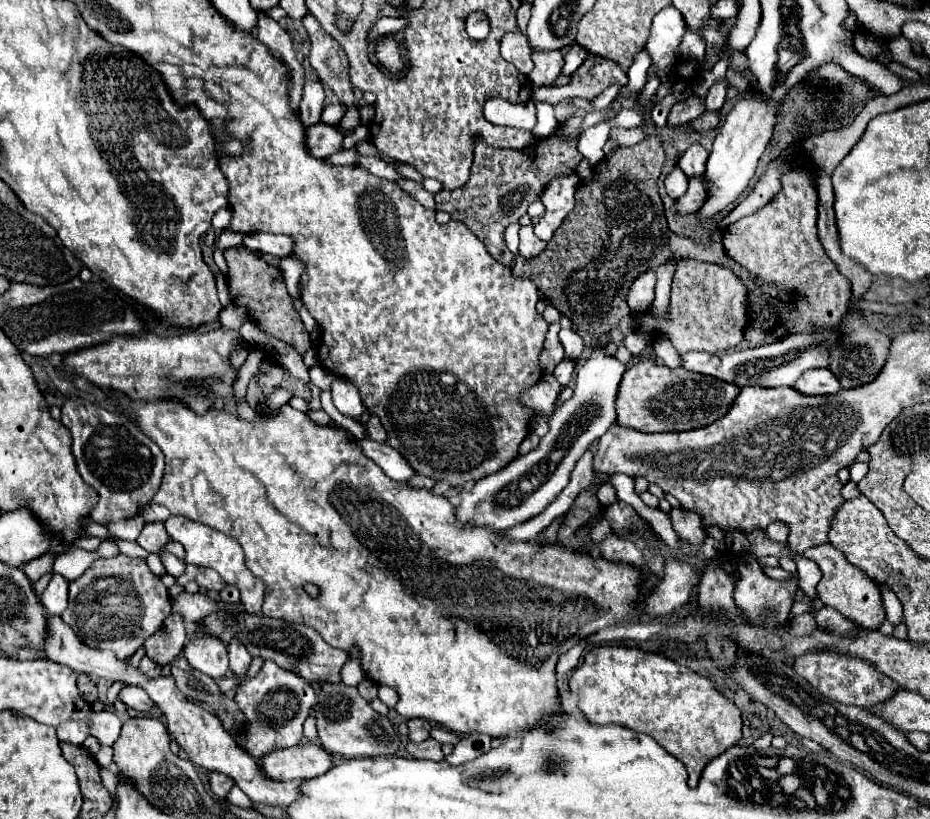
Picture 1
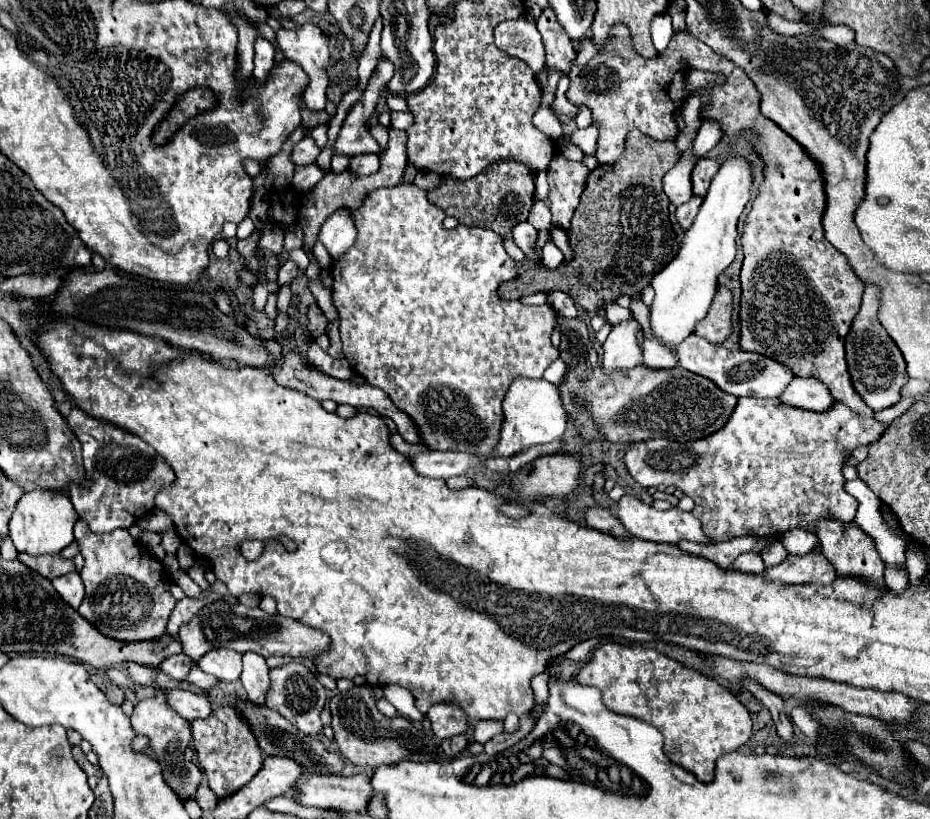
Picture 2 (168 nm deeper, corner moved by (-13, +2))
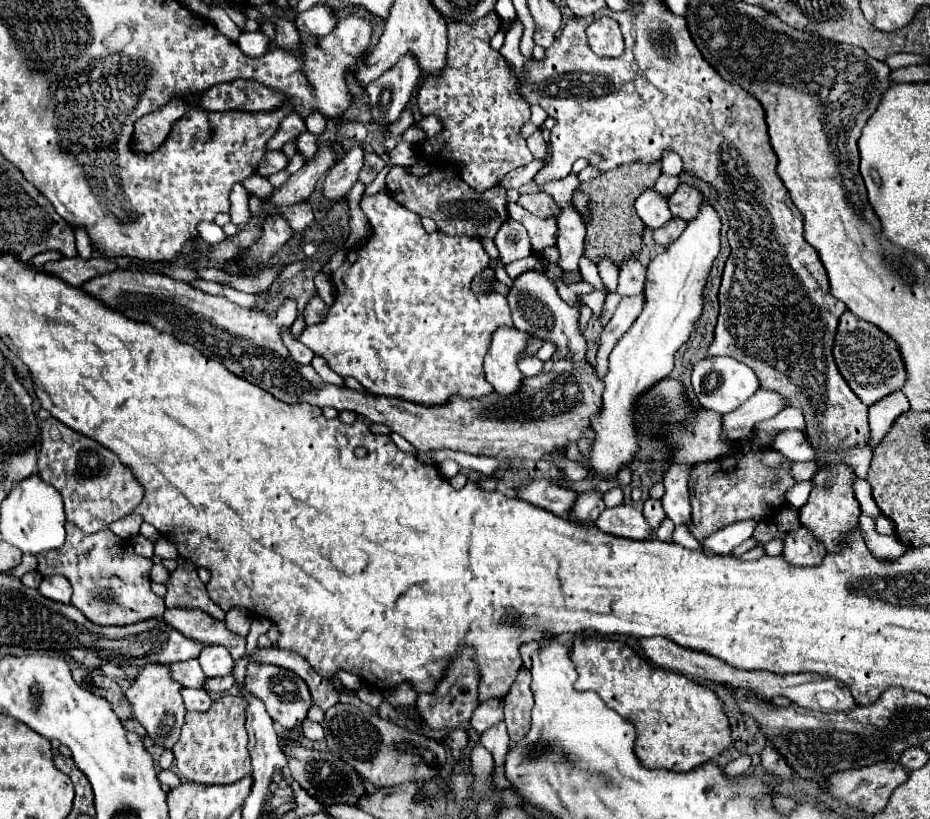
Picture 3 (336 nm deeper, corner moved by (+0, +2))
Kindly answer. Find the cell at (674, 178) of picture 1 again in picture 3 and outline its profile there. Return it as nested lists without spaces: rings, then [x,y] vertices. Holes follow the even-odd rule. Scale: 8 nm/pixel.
[[[646,190],[646,192],[638,198],[638,202],[636,202],[636,212],[638,212],[640,220],[644,222],[644,226],[646,226],[646,228],[652,228],[652,230],[662,228],[662,226],[672,218],[672,214],[670,214],[670,210],[668,210],[668,200],[662,198],[662,196],[658,196],[658,194],[652,192],[652,190]]]

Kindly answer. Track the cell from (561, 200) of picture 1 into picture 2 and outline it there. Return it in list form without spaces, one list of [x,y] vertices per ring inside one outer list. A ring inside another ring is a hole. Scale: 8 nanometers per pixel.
[[[549,240],[549,242],[543,246],[543,258],[541,258],[541,262],[543,262],[545,266],[555,268],[559,262],[563,262],[563,252]]]

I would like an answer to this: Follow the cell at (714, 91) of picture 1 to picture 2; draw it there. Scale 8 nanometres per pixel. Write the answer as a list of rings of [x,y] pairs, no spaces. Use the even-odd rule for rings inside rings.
[[[705,120],[703,126],[699,128],[697,138],[695,138],[695,156],[697,156],[697,160],[701,156],[705,156],[711,148],[715,148],[721,138],[723,138],[721,122],[719,120]]]

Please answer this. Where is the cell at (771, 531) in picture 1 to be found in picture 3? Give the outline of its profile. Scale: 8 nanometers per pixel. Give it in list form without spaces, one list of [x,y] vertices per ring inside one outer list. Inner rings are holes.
[[[678,526],[674,530],[674,542],[676,544],[682,544],[684,548],[700,548],[700,542],[690,534],[690,530],[686,530],[686,526]]]

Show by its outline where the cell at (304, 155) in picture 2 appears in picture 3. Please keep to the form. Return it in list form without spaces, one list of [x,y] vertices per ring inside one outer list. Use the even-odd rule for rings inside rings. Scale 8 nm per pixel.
[[[266,152],[266,156],[258,162],[258,166],[256,166],[256,174],[260,174],[260,176],[270,176],[270,174],[274,174],[274,172],[280,172],[280,170],[284,170],[286,168],[286,164],[288,164],[288,158],[282,154],[282,152]]]

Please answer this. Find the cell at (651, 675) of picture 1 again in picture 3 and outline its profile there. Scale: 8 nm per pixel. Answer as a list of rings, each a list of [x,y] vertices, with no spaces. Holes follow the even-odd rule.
[[[576,638],[570,656],[578,668],[578,680],[574,688],[594,690],[596,694],[600,694],[606,706],[610,706],[614,712],[618,712],[622,718],[634,724],[636,734],[638,734],[634,742],[634,752],[642,766],[650,770],[664,768],[672,772],[690,772],[698,768],[702,762],[712,760],[718,754],[722,754],[726,746],[732,742],[728,716],[724,714],[722,702],[712,690],[692,682],[690,678],[678,672],[670,672],[670,670],[664,670],[664,668],[658,668],[646,662],[628,644],[614,642],[608,638]]]

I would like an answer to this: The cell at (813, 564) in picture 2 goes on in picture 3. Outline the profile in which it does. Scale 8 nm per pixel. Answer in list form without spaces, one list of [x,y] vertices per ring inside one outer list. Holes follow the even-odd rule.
[[[806,526],[788,532],[784,540],[786,540],[784,556],[794,566],[816,566],[822,562],[826,554],[824,544],[818,538],[814,538]]]

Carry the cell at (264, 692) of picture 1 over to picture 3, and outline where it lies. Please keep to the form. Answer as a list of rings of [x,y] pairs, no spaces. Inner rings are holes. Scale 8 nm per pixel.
[[[250,662],[246,666],[246,692],[260,698],[270,714],[270,718],[280,726],[298,726],[306,720],[306,712],[312,706],[312,696],[308,692],[306,682],[300,676],[286,668],[278,668],[272,664],[256,664]]]

